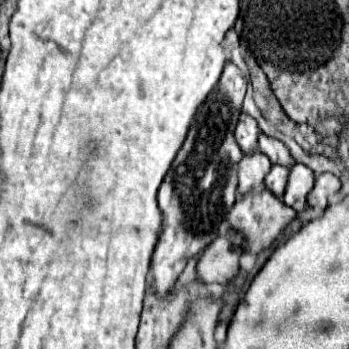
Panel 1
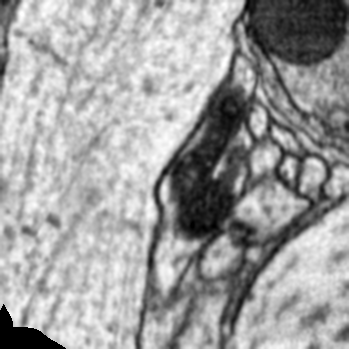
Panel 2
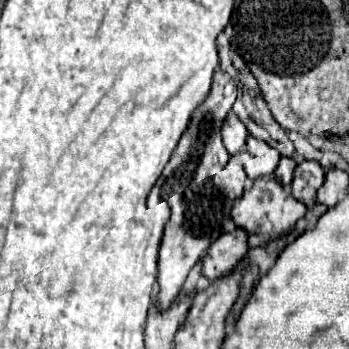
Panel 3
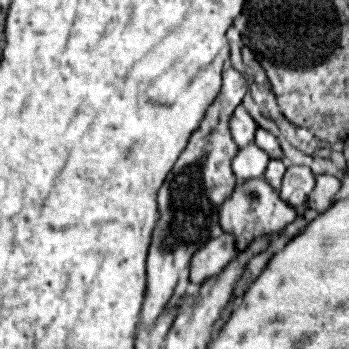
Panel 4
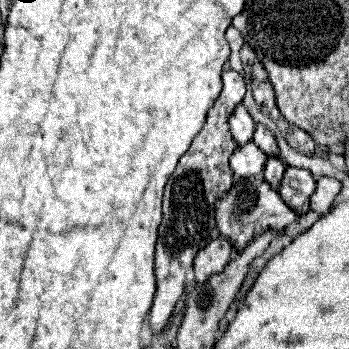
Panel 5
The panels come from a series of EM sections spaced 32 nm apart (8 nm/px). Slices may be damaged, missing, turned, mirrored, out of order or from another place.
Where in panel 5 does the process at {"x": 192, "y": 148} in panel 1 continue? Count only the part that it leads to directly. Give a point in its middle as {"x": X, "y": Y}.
{"x": 189, "y": 215}

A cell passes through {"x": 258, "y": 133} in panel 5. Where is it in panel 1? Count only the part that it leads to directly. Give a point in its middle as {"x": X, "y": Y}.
{"x": 278, "y": 154}

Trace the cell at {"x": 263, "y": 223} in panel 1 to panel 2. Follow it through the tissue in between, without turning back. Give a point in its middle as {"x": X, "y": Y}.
{"x": 270, "y": 207}

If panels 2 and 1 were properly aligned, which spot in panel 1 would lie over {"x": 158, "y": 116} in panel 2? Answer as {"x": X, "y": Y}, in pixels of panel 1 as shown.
{"x": 153, "y": 126}

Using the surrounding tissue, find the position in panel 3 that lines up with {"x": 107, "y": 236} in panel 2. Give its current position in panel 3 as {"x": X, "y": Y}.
{"x": 115, "y": 235}

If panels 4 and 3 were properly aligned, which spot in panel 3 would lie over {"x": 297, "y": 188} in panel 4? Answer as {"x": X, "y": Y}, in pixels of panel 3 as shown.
{"x": 307, "y": 183}

